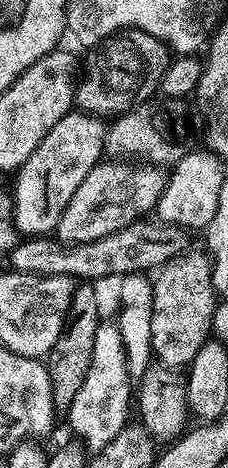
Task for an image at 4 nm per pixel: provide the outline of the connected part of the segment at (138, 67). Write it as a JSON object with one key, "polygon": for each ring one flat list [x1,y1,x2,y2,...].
{"polygon":[[130,28,120,30,119,33,113,34,109,38,104,38,88,54,91,55,87,58,87,67,84,70,82,67,81,73,77,78,74,105,82,113,92,116,104,116,103,114,118,116,126,114,128,110,150,103,154,99,151,97,156,97,159,82,165,76,168,66,173,61,172,51,167,49,167,45,164,42,157,40,157,36,149,36,149,32]]}

